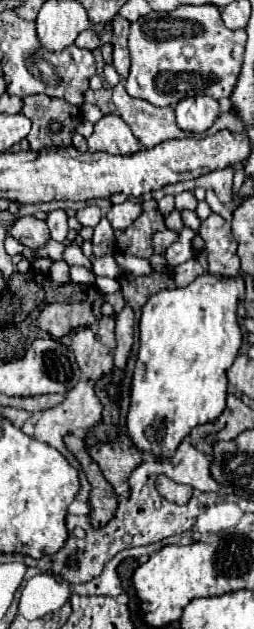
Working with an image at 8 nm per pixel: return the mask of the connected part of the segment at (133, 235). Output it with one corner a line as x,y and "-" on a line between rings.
143,201
141,207
143,213
133,221
133,225
127,227
125,231
117,231
115,235
121,253
149,259
153,255
153,245
151,245
153,233
163,231
165,225
163,225
163,215
159,213
155,201

